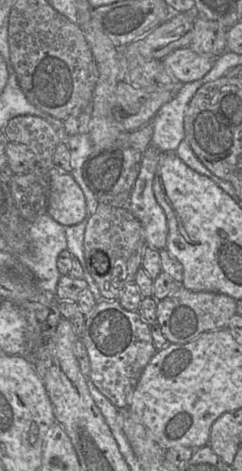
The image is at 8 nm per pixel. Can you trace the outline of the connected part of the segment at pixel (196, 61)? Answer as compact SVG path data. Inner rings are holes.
M187 46L174 50L162 62L176 81L189 83L202 78L211 69L215 59L215 56L198 54Z

